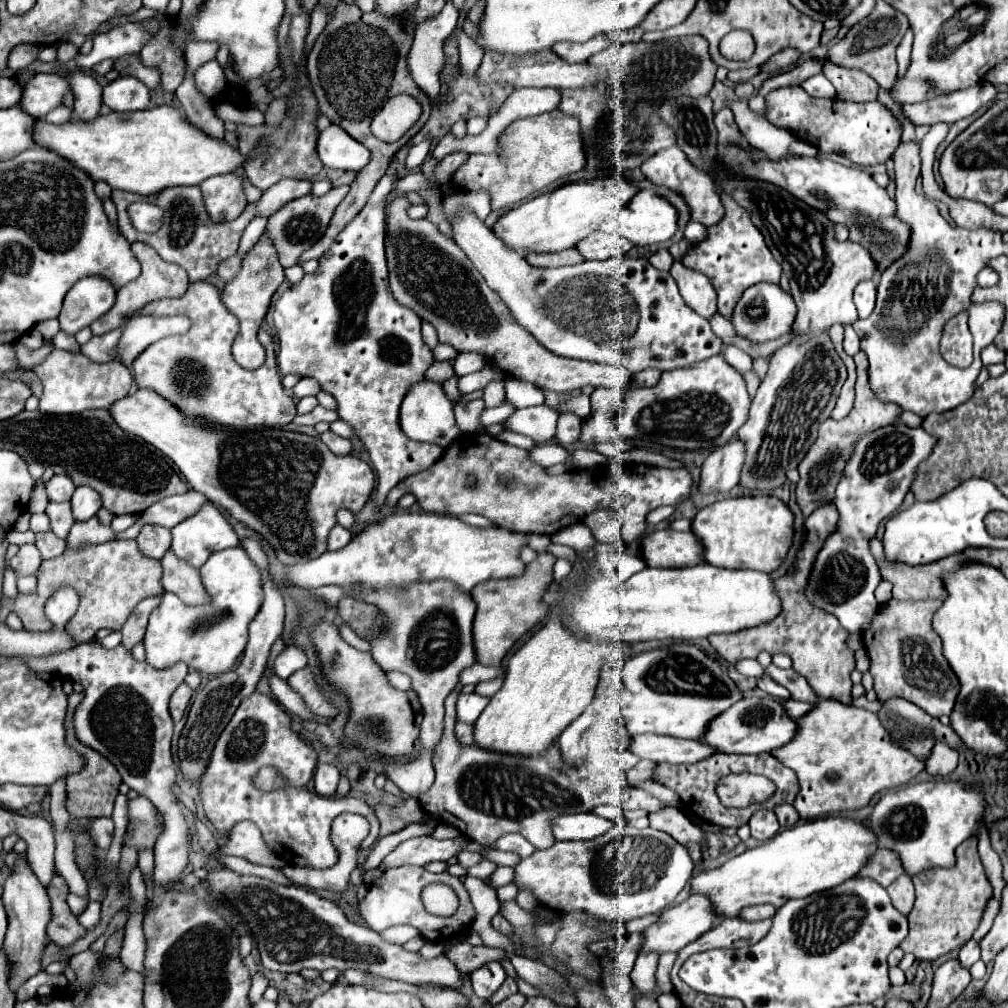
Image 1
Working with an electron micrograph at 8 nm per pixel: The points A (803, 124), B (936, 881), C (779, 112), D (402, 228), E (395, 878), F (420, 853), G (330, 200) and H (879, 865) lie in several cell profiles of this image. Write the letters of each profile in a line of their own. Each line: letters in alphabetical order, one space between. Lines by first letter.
A C
B
D
E
F
G
H

